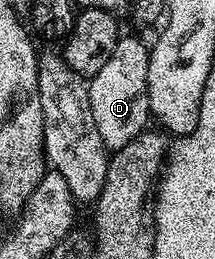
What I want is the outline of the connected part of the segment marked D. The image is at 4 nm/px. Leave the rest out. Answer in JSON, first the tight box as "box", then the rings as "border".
{"box":[89,36,151,151],"border":[[[123,36],[112,59],[100,67],[96,76],[89,78],[92,119],[96,119],[96,131],[104,139],[107,150],[117,151],[125,147],[147,128],[146,120],[151,120],[150,100],[148,99],[148,63],[150,49],[138,37]]]}

